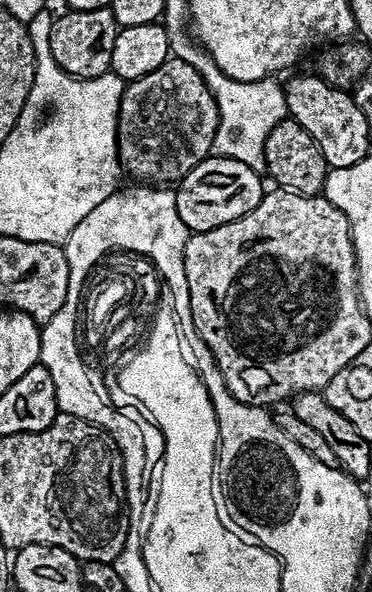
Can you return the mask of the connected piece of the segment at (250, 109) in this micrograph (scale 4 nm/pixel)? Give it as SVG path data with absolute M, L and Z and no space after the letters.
M193 45L186 52L186 58L206 81L216 107L220 110L220 124L214 133L211 154L221 159L242 161L242 165L258 173L263 172L266 137L270 135L270 129L274 129L274 125L281 123L288 115L281 84L276 84L277 80L272 77L258 81L234 81L234 77L226 77L226 73L214 65L208 52L199 45Z

